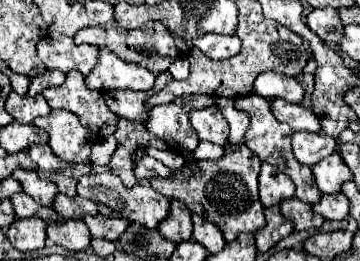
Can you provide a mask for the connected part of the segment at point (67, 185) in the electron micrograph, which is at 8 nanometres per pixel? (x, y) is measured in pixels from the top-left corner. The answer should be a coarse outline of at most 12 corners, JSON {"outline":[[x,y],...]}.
{"outline":[[47,144],[29,146],[37,174],[77,196],[77,178],[89,164],[69,164]]}

